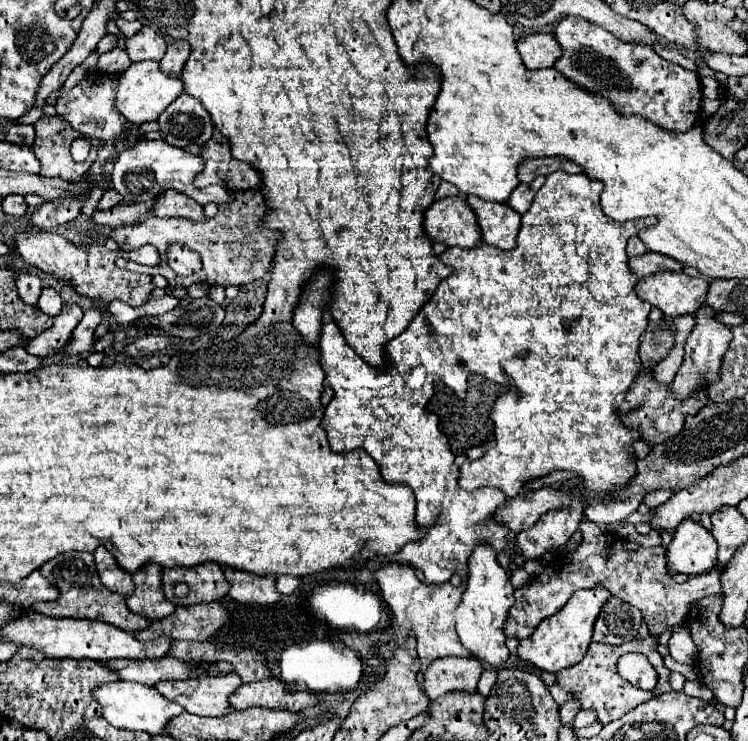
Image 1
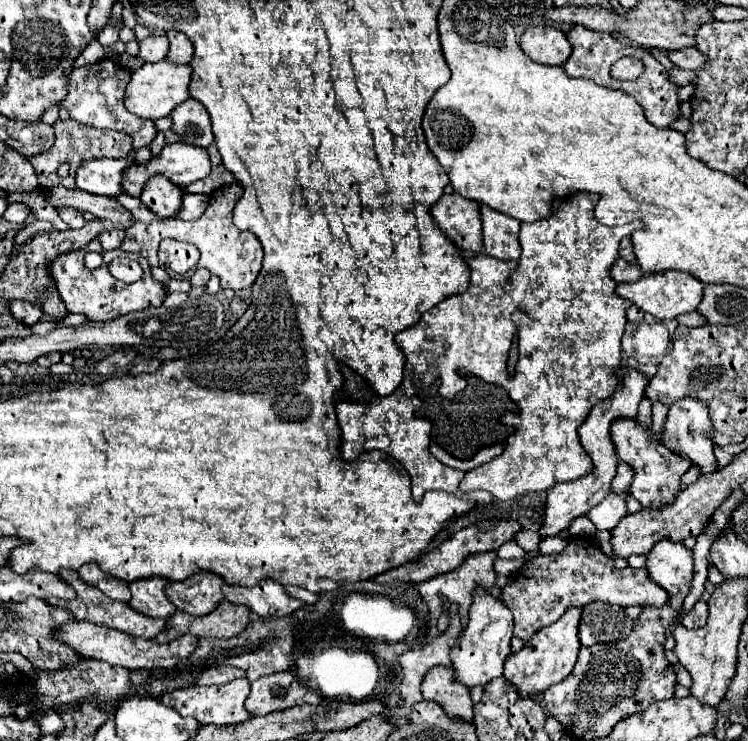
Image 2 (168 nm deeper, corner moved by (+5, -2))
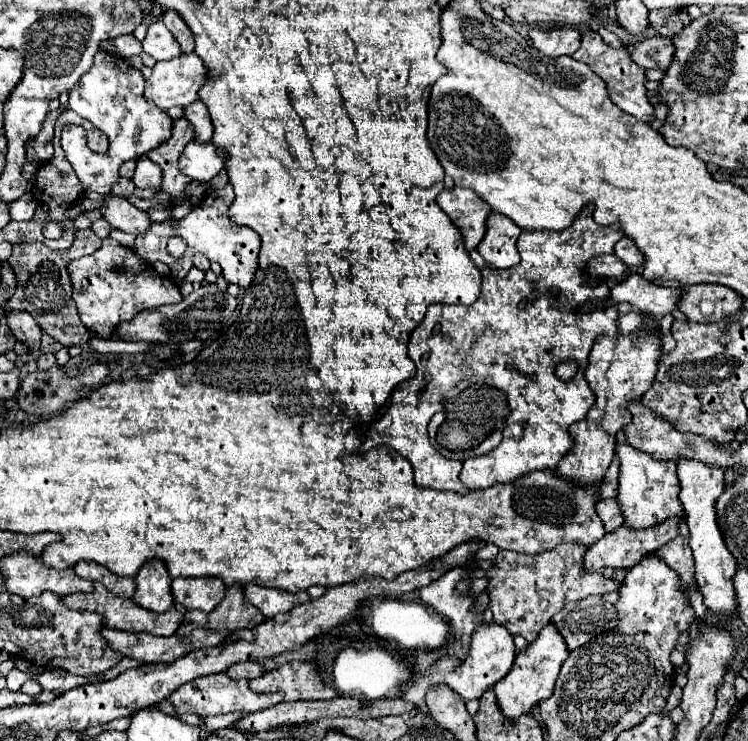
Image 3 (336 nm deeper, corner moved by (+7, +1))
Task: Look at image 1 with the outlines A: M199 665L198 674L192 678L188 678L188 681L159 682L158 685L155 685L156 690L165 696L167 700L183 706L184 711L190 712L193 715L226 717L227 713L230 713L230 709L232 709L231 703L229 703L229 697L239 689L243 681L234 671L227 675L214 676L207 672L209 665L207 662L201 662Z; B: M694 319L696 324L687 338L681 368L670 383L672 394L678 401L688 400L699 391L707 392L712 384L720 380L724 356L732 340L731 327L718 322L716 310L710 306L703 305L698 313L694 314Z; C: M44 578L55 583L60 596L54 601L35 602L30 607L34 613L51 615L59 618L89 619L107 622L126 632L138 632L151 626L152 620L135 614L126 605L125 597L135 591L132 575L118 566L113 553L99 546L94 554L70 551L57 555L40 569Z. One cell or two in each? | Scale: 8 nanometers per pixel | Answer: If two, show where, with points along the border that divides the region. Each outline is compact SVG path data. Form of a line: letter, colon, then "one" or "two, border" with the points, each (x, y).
A: one
B: one
C: two, border (94, 554), (95, 573), (98, 576), (98, 580), (112, 592), (124, 597)

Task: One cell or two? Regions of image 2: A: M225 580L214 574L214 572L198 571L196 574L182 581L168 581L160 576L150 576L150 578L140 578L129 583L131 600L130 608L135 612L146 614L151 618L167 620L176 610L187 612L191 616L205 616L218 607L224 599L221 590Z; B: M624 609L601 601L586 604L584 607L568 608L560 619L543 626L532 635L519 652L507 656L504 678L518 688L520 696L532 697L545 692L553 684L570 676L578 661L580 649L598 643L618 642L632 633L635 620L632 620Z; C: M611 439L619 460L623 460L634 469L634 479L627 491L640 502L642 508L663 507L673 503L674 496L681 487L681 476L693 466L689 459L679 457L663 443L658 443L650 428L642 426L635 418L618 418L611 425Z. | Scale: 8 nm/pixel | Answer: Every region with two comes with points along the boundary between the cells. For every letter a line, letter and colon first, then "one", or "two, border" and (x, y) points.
A: two, border (168, 581), (164, 586), (164, 593), (177, 609)
B: two, border (583, 607), (578, 620), (578, 639), (582, 647)
C: one

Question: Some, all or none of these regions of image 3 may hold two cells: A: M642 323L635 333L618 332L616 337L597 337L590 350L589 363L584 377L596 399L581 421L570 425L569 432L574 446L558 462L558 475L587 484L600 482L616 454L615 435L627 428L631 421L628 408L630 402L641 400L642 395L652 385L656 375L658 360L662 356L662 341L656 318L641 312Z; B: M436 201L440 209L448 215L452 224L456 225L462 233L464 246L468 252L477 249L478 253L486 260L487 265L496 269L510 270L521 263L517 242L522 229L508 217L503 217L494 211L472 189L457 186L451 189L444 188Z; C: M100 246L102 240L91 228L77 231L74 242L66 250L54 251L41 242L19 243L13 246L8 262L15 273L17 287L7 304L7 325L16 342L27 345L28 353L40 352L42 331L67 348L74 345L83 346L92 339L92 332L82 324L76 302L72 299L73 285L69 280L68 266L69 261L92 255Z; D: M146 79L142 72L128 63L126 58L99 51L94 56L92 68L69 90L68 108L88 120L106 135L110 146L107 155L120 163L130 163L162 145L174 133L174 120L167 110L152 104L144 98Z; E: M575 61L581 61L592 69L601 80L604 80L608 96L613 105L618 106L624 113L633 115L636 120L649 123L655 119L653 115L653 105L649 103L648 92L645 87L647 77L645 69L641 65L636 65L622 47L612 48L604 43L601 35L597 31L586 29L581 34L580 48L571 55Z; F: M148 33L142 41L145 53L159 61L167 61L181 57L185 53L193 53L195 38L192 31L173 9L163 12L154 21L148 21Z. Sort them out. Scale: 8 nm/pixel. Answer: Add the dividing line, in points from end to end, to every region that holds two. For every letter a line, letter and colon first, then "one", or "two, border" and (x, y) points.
A: one
B: two, border (493, 210), (486, 219), (485, 233), (477, 244), (477, 248)
C: two, border (8, 311), (12, 309), (27, 312), (42, 330)
D: one
E: one
F: two, border (158, 18), (177, 41), (183, 53)

